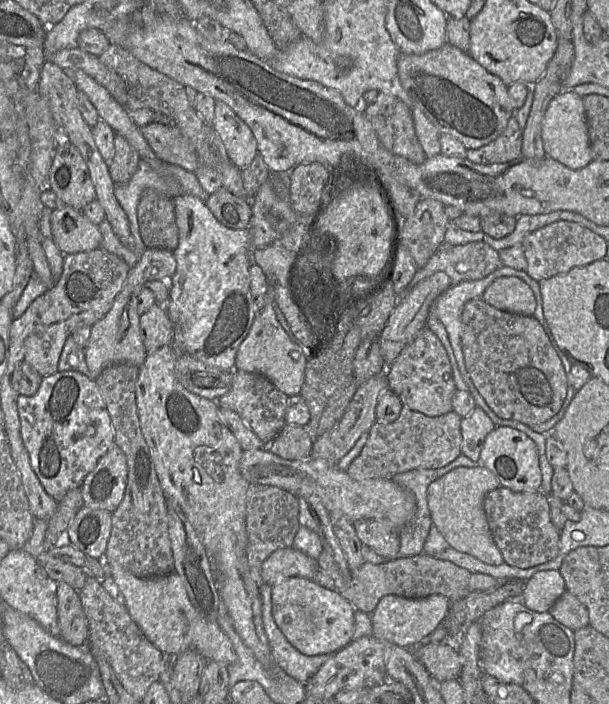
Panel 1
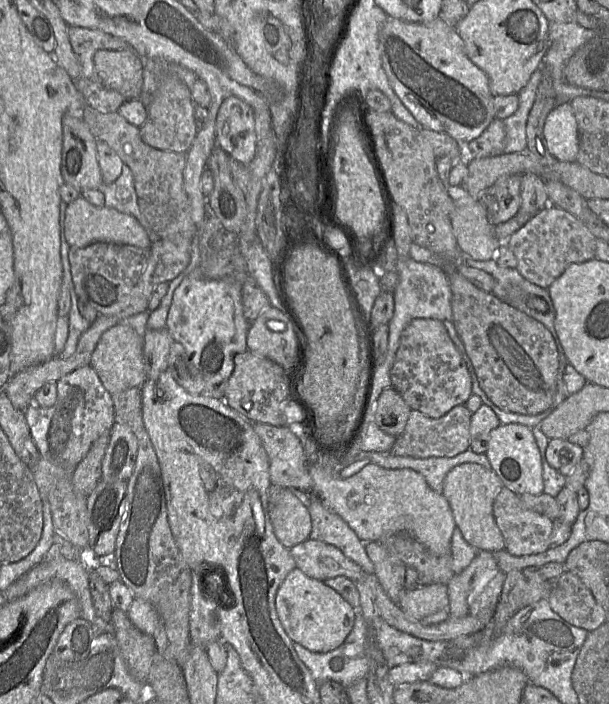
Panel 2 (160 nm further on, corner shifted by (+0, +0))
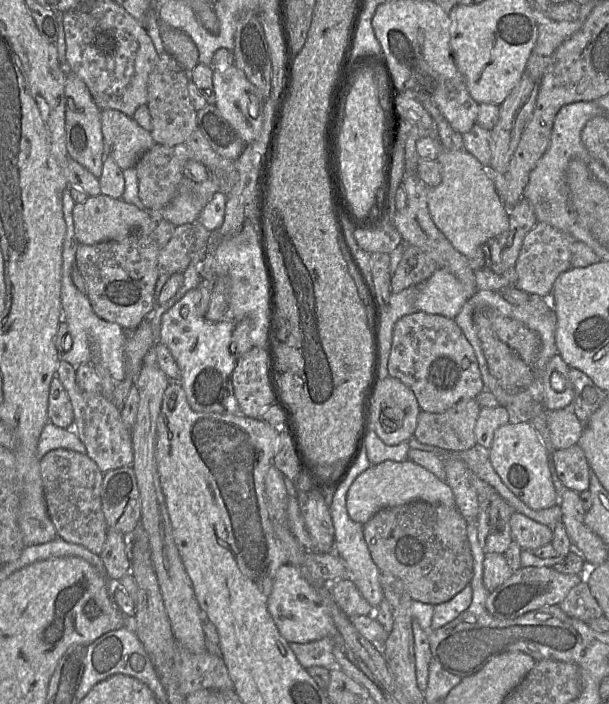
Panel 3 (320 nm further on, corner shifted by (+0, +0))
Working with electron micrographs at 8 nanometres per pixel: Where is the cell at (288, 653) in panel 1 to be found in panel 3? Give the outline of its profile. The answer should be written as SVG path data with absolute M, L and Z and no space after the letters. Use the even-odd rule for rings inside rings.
M324 637L308 643L289 643L289 646L305 669L321 666L328 670L338 667L333 655L333 641L331 637Z

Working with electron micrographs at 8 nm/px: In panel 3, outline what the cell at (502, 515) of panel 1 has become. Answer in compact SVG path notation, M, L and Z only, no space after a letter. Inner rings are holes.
M513 512L510 518L511 535L523 550L532 551L551 543L553 529L541 524L524 514Z

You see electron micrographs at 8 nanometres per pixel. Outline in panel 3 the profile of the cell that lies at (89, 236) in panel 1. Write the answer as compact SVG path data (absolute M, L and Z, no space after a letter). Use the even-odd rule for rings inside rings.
M100 193L89 196L83 203L75 204L73 222L78 243L94 245L106 241L122 241L135 229L149 228L152 218L145 210L140 210L133 204Z

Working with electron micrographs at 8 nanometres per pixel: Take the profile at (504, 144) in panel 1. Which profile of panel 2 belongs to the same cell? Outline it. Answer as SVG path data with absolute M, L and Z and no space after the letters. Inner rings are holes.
M494 119L486 130L475 140L460 145L460 158L465 165L474 158L498 156L505 146L503 120Z

